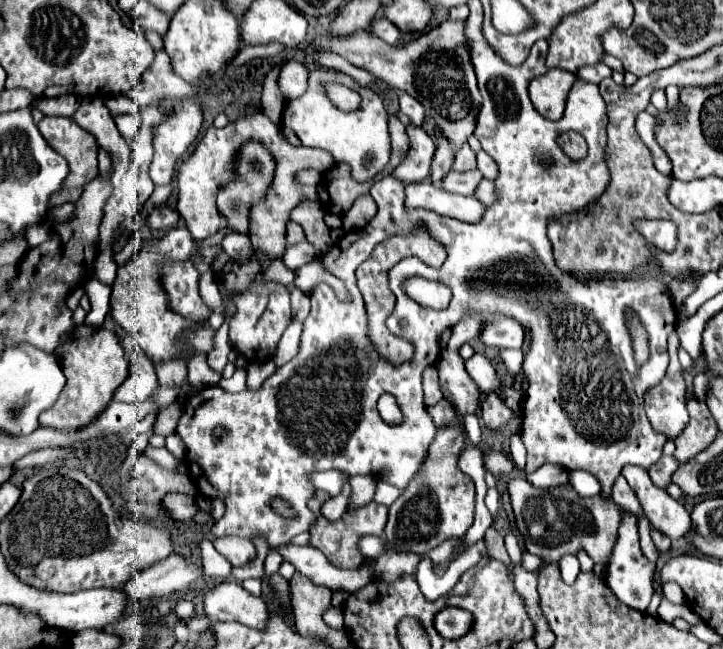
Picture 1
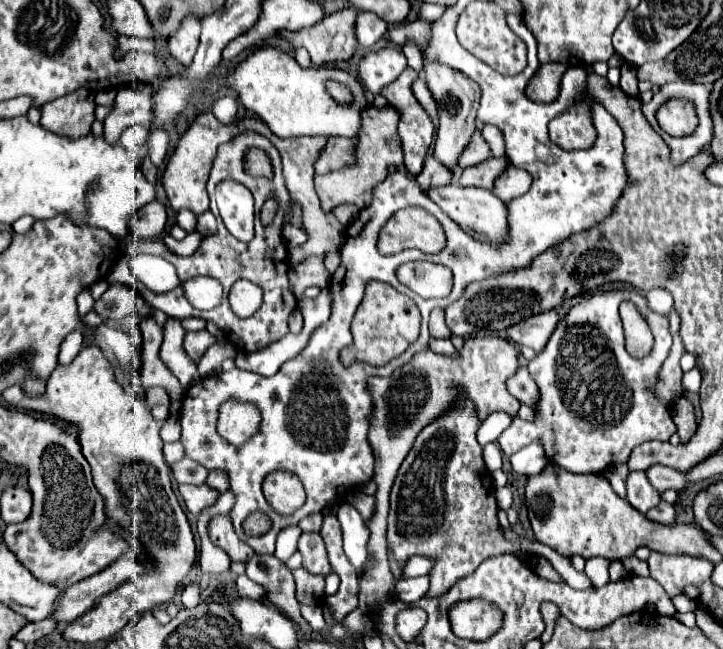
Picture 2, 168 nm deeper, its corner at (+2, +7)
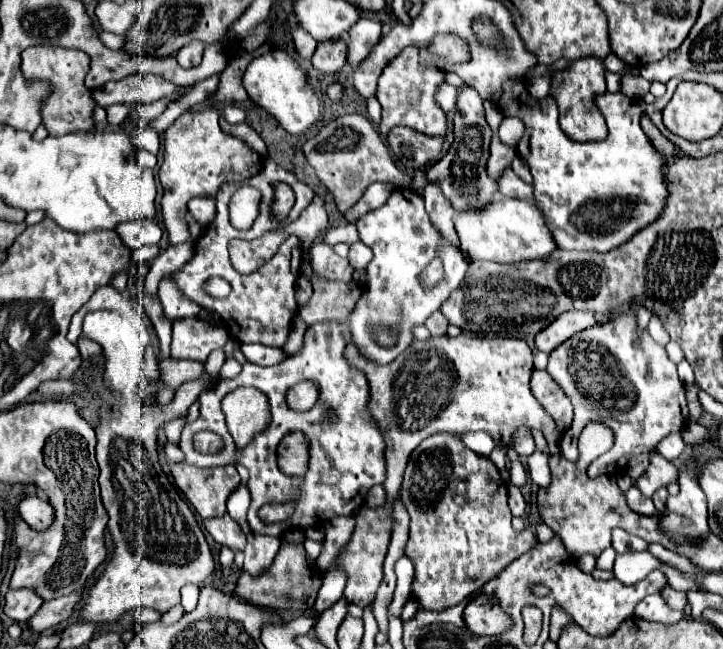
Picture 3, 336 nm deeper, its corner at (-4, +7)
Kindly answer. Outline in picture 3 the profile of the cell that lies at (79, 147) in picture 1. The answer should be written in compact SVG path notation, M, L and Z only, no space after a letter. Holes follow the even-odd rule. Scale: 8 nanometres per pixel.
M35 45L27 47L21 53L21 71L26 79L45 79L51 85L51 93L43 97L41 103L41 121L45 129L59 137L73 131L89 131L93 129L93 107L95 101L91 91L83 85L83 79L89 71L89 55L79 49L65 49L65 47L51 47L51 45Z

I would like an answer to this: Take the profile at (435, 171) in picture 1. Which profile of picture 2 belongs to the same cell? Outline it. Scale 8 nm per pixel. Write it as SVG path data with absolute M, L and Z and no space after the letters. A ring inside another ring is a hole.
M429 155L425 159L421 175L417 175L415 179L419 181L421 189L425 191L431 185L447 185L447 183L451 183L453 171L449 171L449 167L445 167L443 163L437 163L437 159L433 159L433 155Z

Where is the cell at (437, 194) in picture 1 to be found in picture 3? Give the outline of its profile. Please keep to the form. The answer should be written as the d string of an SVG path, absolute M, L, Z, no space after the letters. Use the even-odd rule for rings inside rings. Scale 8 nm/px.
M497 199L489 203L483 211L459 213L455 219L455 229L461 239L461 251L471 259L485 259L497 263L519 263L531 259L543 259L551 255L557 247L551 239L551 231L545 223L545 215L531 201L523 199Z

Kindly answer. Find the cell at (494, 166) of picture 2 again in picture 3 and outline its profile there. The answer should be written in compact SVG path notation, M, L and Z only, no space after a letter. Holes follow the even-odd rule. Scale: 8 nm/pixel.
M507 169L503 177L499 179L499 193L505 197L515 197L515 199L527 199L533 201L533 185L523 183L513 169Z

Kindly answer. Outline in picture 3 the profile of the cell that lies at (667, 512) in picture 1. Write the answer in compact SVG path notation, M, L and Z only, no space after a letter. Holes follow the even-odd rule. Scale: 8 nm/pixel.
M631 487L631 489L625 493L625 499L627 499L627 505L631 507L631 511L635 511L635 513L639 513L639 515L653 515L653 513L657 511L655 505L653 505L653 501L647 499L647 497L643 497L643 495L639 493L639 489L635 489L635 487Z

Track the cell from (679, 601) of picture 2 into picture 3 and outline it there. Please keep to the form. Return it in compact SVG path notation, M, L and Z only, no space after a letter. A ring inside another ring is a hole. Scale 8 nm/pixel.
M669 583L661 589L661 595L663 595L665 603L667 603L669 607L673 607L673 609L683 611L683 609L685 609L685 605L687 605L687 595L685 595L683 591L675 591Z

